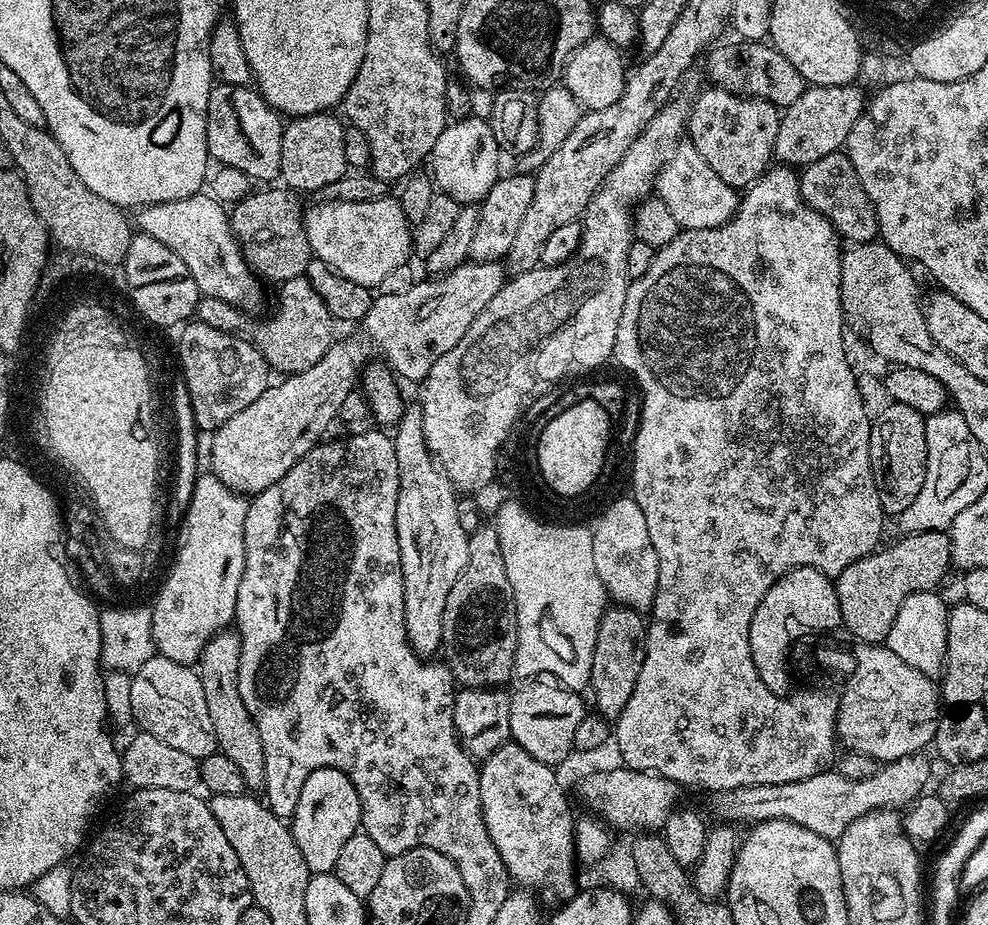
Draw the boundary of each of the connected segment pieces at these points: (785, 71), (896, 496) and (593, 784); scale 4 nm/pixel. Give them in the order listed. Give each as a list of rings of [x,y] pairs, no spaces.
[[[735,42],[736,44],[720,44],[707,53],[708,76],[717,88],[725,88],[738,92],[741,96],[752,96],[755,100],[770,102],[781,110],[788,108],[797,98],[802,98],[806,81],[777,48],[768,42]]]
[[[895,402],[885,405],[880,413],[875,413],[870,430],[870,466],[885,517],[898,518],[902,510],[906,510],[906,506],[910,506],[910,502],[918,498],[922,482],[926,482],[926,418],[918,410],[914,410],[914,406]]]
[[[617,766],[609,772],[588,772],[580,780],[580,800],[608,825],[609,829],[660,830],[677,807],[681,785],[654,772],[639,772]]]

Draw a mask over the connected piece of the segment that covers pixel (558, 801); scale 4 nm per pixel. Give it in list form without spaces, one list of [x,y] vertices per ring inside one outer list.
[[[514,742],[498,746],[494,754],[483,757],[479,769],[482,818],[509,877],[515,883],[517,880],[521,889],[540,888],[539,895],[548,900],[572,899],[578,891],[576,820],[556,777],[557,769],[538,762]]]

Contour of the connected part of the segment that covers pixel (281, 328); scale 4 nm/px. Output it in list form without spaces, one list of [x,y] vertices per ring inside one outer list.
[[[307,275],[290,278],[279,285],[280,301],[276,304],[276,313],[269,320],[260,320],[255,324],[253,317],[242,308],[235,308],[222,298],[201,295],[196,304],[195,319],[206,322],[206,326],[215,326],[218,330],[235,332],[255,344],[262,353],[269,369],[280,371],[280,374],[291,374],[310,370],[330,350],[334,342],[332,327],[334,321],[326,302],[318,295],[318,290],[310,286]]]

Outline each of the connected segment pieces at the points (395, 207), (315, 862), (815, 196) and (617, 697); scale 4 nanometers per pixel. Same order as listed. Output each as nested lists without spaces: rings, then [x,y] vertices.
[[[391,195],[377,200],[334,200],[319,202],[304,213],[304,229],[315,259],[326,262],[344,278],[375,289],[391,272],[396,272],[413,255],[412,230],[399,199]]]
[[[319,768],[306,778],[306,782],[302,782],[302,794],[298,794],[298,806],[294,806],[290,827],[299,853],[312,874],[335,869],[342,846],[346,846],[346,841],[358,831],[361,824],[358,790],[342,770]]]
[[[843,151],[826,154],[826,158],[818,158],[818,162],[803,165],[799,173],[800,193],[808,207],[818,210],[833,224],[845,241],[853,245],[873,243],[880,235],[878,218],[866,190],[862,190],[862,182],[858,182],[858,170],[850,162]]]
[[[621,606],[605,607],[596,635],[590,688],[596,691],[595,711],[609,722],[626,710],[626,702],[630,702],[630,694],[634,694],[638,673],[642,671],[647,637],[646,620],[641,613]]]

